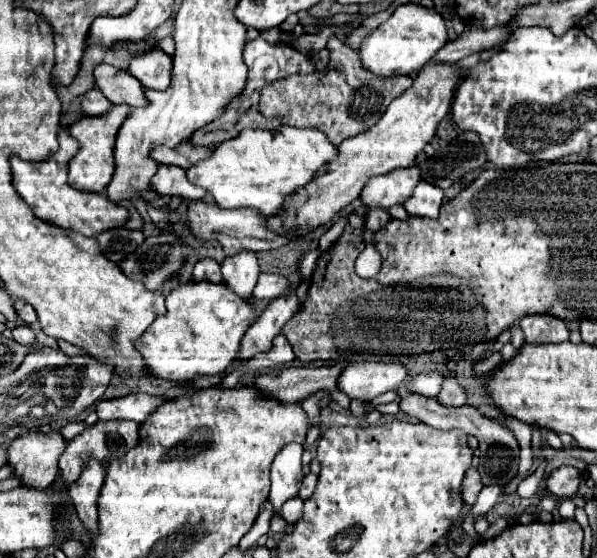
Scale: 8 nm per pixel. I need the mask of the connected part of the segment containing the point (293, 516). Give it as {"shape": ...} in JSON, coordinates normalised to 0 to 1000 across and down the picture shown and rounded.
{"shape":[[[494,891],[494,894],[484,894],[474,909],[474,916],[467,919],[481,937],[497,937],[504,930],[504,919],[508,919],[508,894],[504,891]]]}

